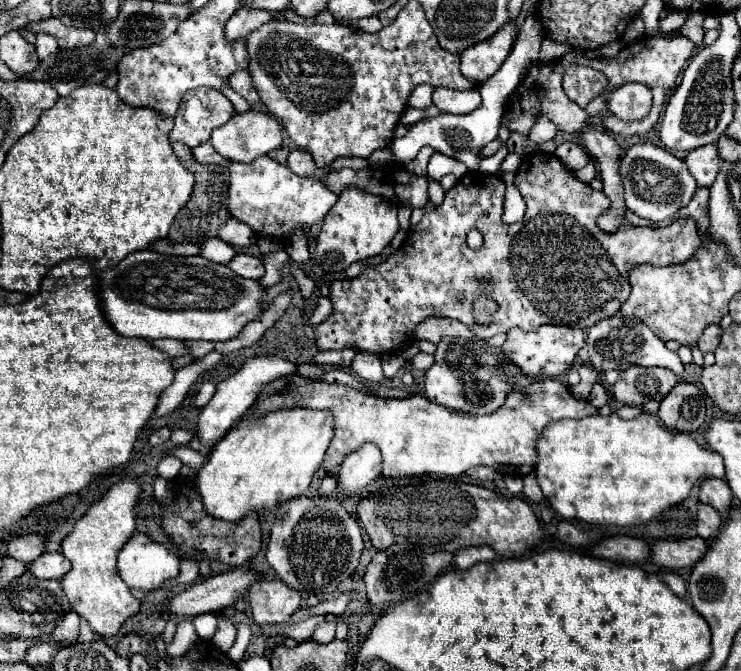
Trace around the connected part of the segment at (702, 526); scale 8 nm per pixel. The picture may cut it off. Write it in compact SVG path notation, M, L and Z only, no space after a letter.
M698 504L698 528L696 528L698 536L704 540L712 540L718 534L720 526L722 526L720 514L708 504Z

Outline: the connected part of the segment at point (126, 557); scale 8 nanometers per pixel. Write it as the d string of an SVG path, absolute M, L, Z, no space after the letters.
M134 532L118 552L118 574L132 588L160 588L164 580L178 576L178 564L174 552L168 552L142 532Z

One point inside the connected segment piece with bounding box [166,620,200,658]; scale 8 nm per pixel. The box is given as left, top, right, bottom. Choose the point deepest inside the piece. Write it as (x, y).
(185, 636)

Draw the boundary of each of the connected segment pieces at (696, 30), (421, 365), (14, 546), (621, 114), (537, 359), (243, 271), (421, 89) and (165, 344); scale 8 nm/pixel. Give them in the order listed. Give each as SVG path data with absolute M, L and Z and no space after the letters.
M690 12L690 16L682 27L682 30L678 30L676 34L682 34L682 36L690 36L690 40L699 46L699 43L701 43L703 40L705 34L705 31L702 28L703 21L703 12Z
M420 352L408 360L408 366L412 370L426 370L430 364L432 364L432 354L424 354L424 352Z
M40 534L16 536L8 544L8 556L22 562L32 562L44 552L44 548L46 548L46 538Z
M628 82L610 92L606 106L620 120L640 120L650 112L652 92L640 82Z
M544 324L534 332L524 332L520 328L512 328L508 332L508 340L502 346L502 352L514 360L514 364L526 372L528 376L562 376L572 366L580 348L586 346L584 330L568 328L568 326L550 326Z
M238 252L228 264L226 264L232 272L236 272L242 278L250 278L250 280L260 280L264 276L264 264L260 258L254 258L250 254L242 254Z
M424 82L424 84L418 84L412 92L410 92L410 96L408 96L408 106L412 106L412 108L426 108L426 106L430 106L432 104L432 84L428 84L428 82Z
M150 340L150 344L166 352L168 356L184 356L190 352L182 340Z

